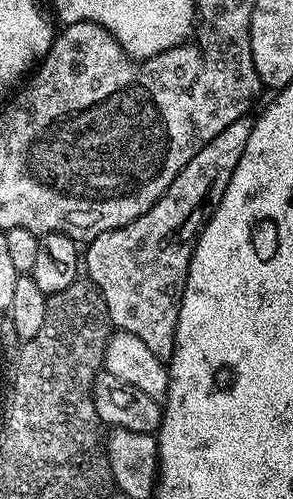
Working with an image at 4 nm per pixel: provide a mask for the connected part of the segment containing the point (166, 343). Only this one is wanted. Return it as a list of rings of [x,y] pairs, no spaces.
[[[246,115],[241,117],[231,127],[223,127],[211,143],[207,143],[194,155],[191,163],[175,175],[171,187],[161,198],[155,202],[150,209],[139,219],[127,223],[118,229],[107,231],[99,235],[94,241],[88,242],[86,251],[83,253],[83,269],[87,272],[88,280],[96,285],[107,303],[109,320],[117,329],[127,331],[131,335],[143,339],[145,346],[150,349],[156,357],[168,359],[173,354],[173,344],[175,343],[175,323],[177,322],[177,307],[179,304],[179,294],[181,286],[185,283],[185,276],[189,270],[189,260],[197,244],[197,235],[201,231],[203,224],[203,213],[201,208],[205,205],[205,200],[214,194],[220,195],[227,187],[229,177],[239,163],[239,155],[243,153],[243,147],[247,145],[247,135],[251,133],[254,118]]]

